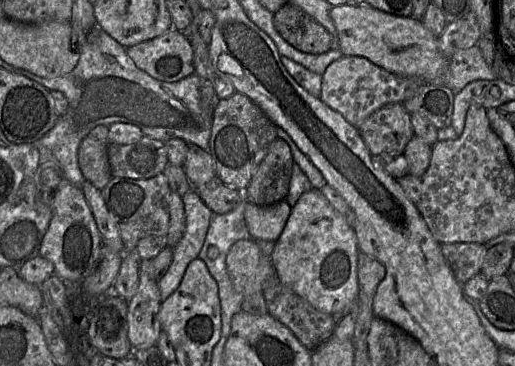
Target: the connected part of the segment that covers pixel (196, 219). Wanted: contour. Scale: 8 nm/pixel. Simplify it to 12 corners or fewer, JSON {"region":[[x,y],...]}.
{"region":[[195,188],[183,196],[185,232],[158,281],[161,301],[203,246],[212,215]]}

